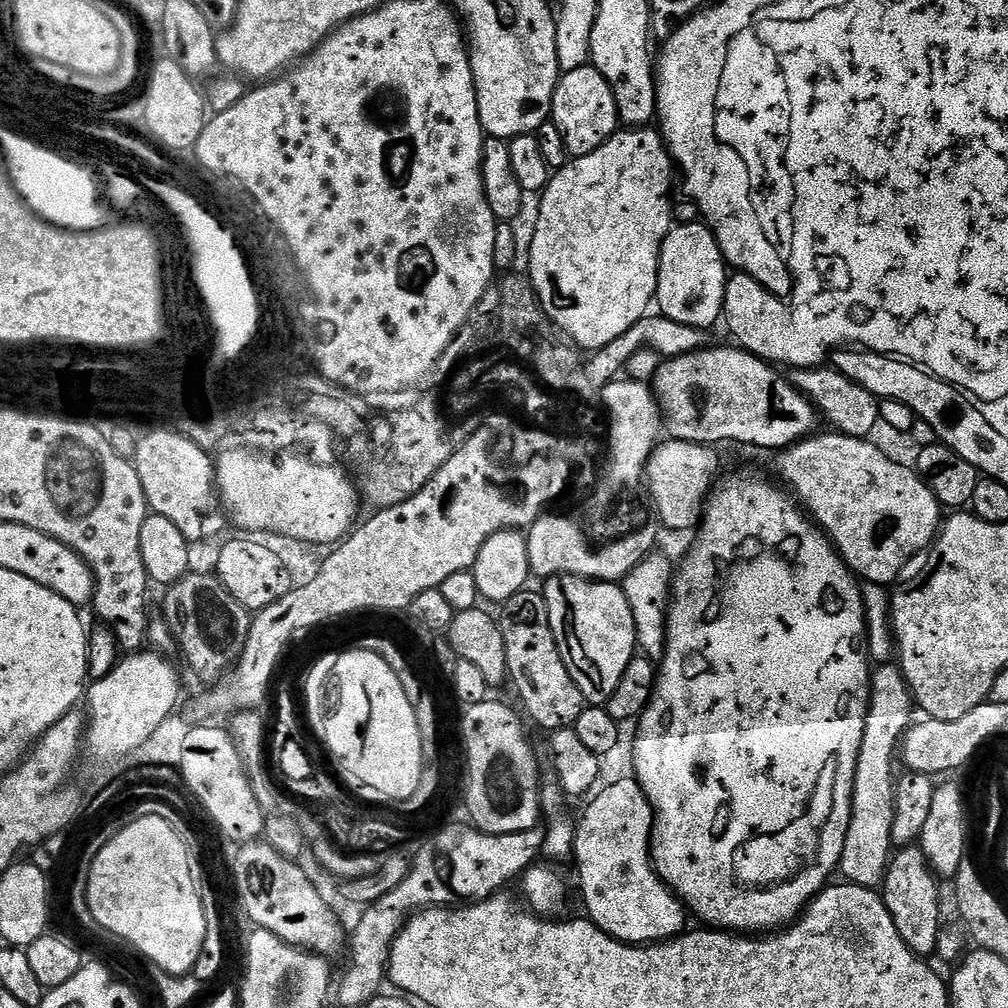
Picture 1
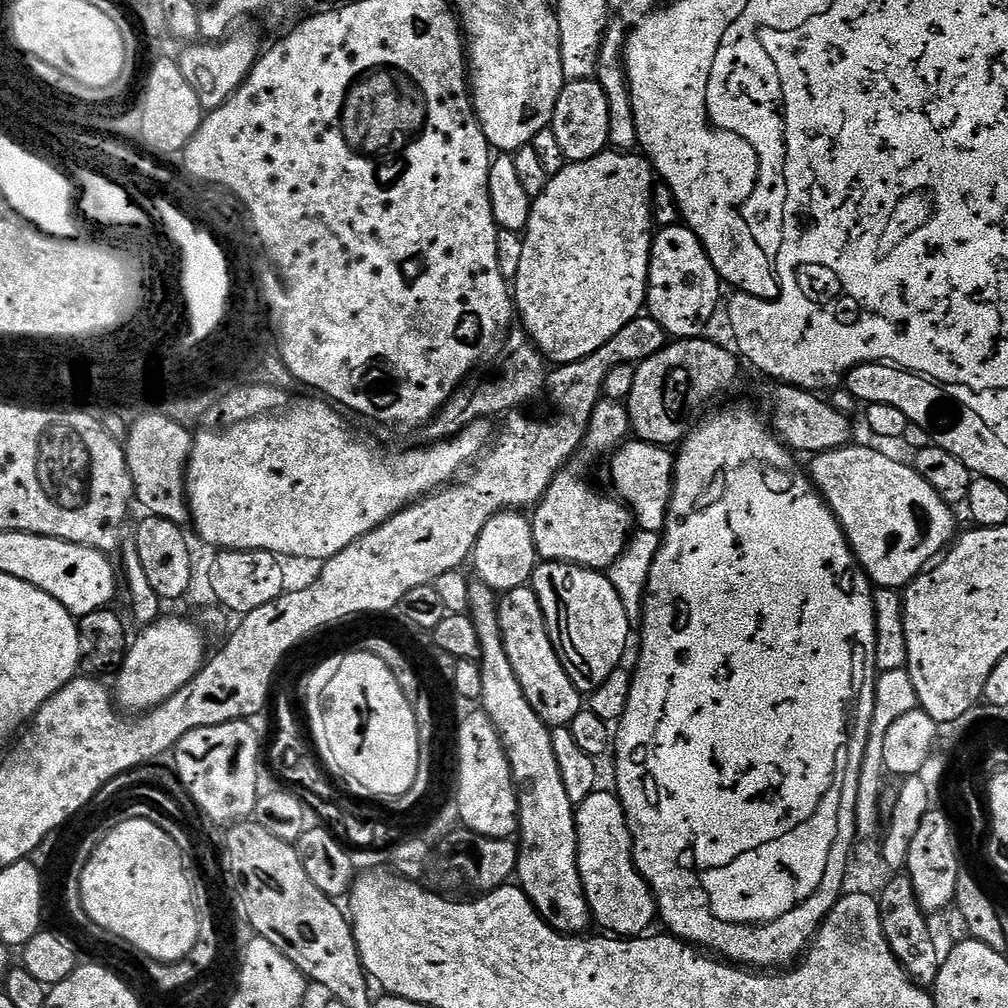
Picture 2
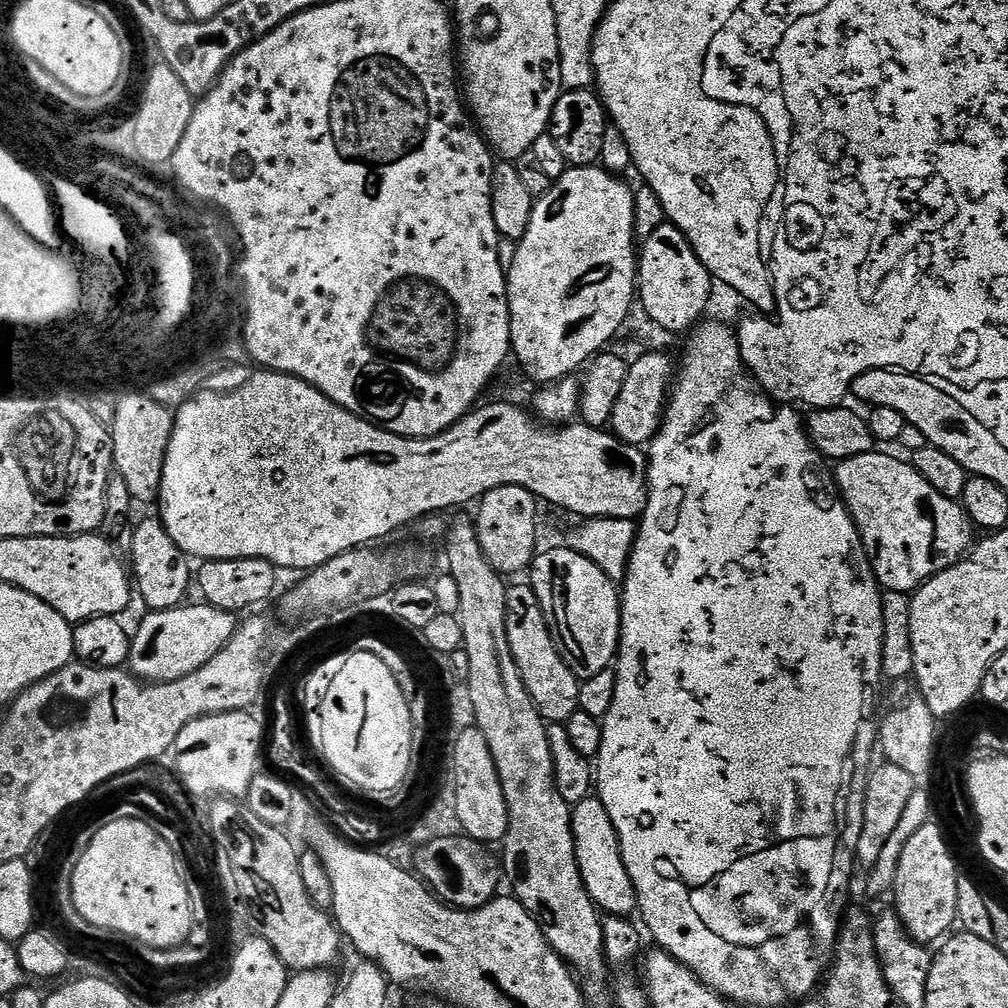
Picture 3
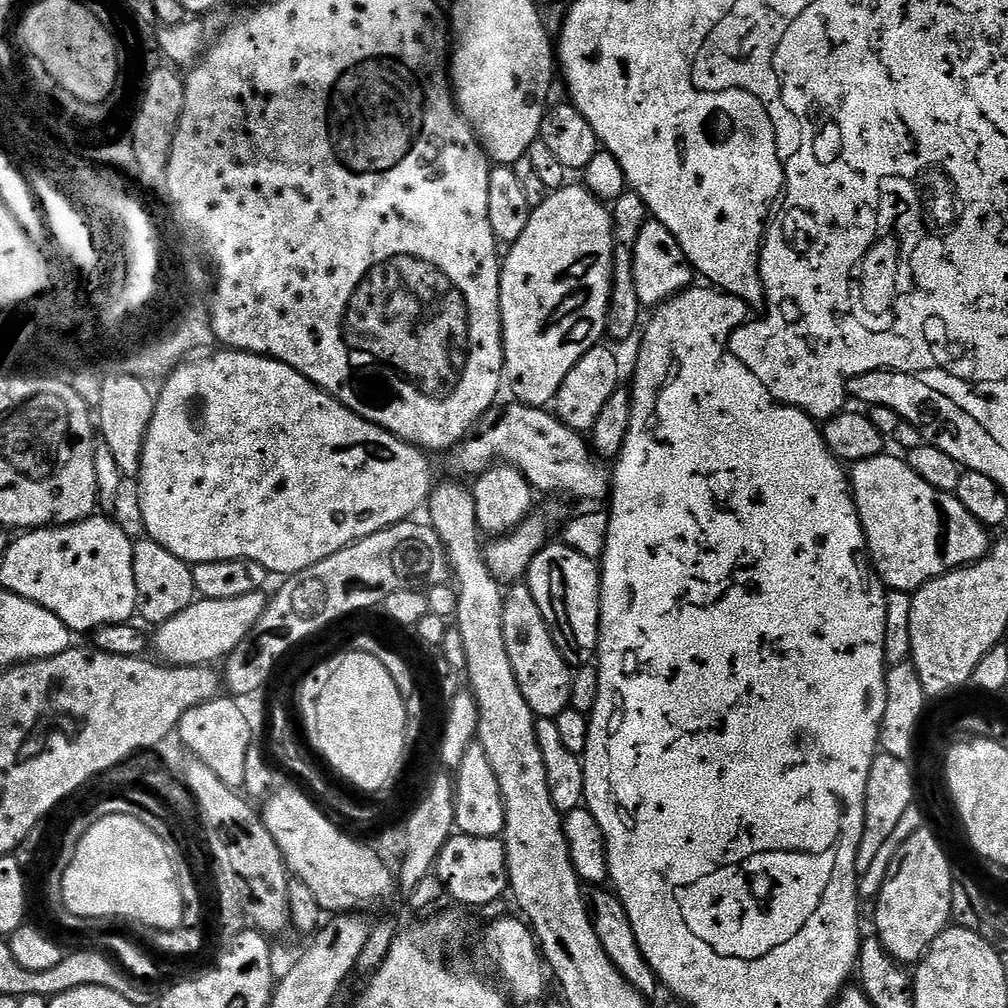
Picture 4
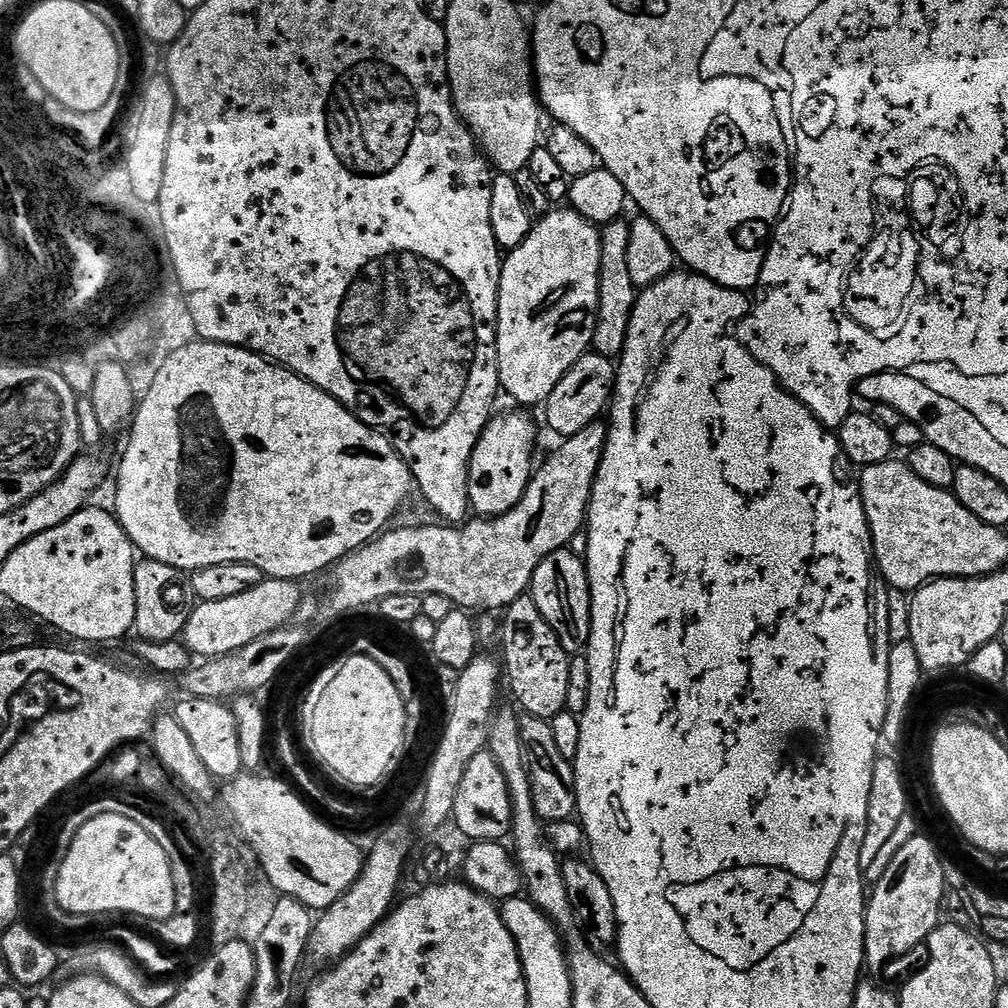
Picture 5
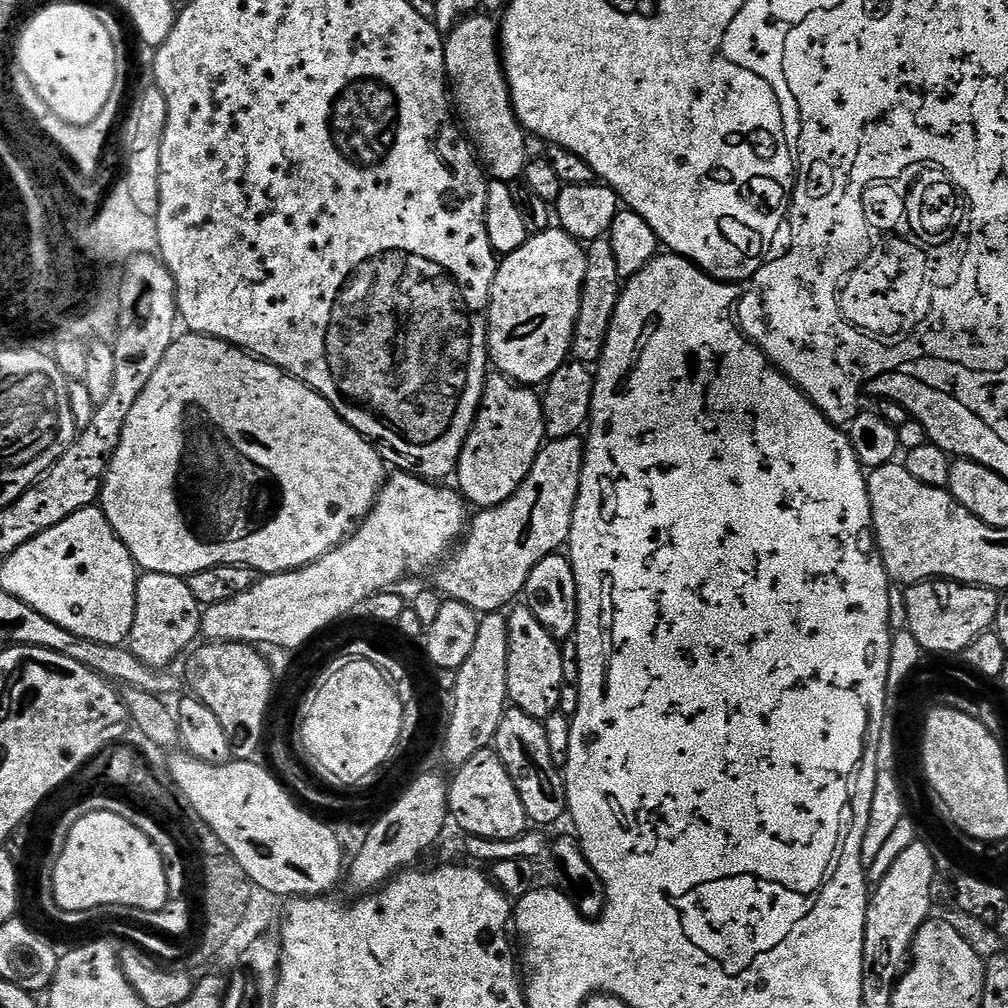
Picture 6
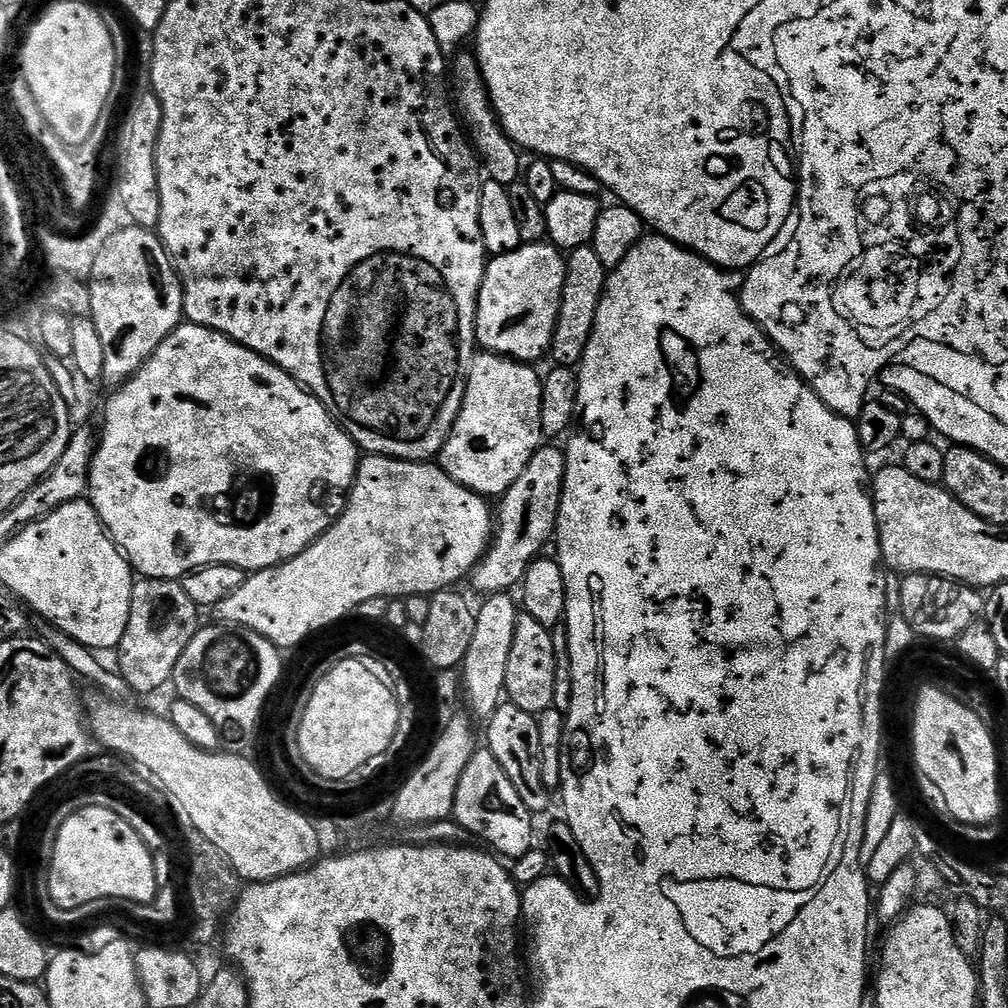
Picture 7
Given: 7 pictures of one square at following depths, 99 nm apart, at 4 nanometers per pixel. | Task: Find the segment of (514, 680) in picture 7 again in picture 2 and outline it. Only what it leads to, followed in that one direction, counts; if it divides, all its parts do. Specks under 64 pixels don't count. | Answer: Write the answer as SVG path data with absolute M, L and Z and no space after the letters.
M530 586L505 592L499 597L498 611L506 658L510 658L510 666L514 666L514 674L522 686L522 694L526 694L526 702L530 702L534 714L538 714L549 728L567 728L574 714L585 707L586 700L574 682L570 682L570 674L566 674L554 650L538 594Z

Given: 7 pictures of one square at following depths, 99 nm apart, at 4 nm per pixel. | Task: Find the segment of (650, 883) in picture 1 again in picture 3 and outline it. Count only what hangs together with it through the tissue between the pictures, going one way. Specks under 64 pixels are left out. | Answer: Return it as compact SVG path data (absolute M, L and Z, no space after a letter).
M595 795L587 796L572 808L572 833L582 882L599 911L610 916L631 917L637 911L636 891L628 881L626 868L620 857L620 843L614 822L610 822L606 806L602 806Z

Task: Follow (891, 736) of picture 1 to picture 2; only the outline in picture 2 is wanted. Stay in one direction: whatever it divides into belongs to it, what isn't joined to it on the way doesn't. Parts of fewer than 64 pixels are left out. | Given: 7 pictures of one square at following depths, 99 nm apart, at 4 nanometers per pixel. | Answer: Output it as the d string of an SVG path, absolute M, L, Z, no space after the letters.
M907 667L886 670L876 677L876 693L874 694L874 718L868 731L866 754L862 758L862 770L858 778L858 798L856 799L856 834L857 837L875 836L882 824L880 814L880 796L886 789L886 771L883 764L883 747L886 732L898 718L918 708L920 699L914 690L914 682L910 678Z

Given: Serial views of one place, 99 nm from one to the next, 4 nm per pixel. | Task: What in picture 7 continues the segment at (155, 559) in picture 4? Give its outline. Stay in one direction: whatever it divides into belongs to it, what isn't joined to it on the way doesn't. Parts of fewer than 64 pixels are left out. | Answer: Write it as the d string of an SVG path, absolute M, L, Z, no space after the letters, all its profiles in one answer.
M140 578L132 585L130 622L118 649L120 676L126 678L137 697L148 696L159 688L168 688L182 650L190 646L194 634L202 627L201 609L190 602L180 580Z

